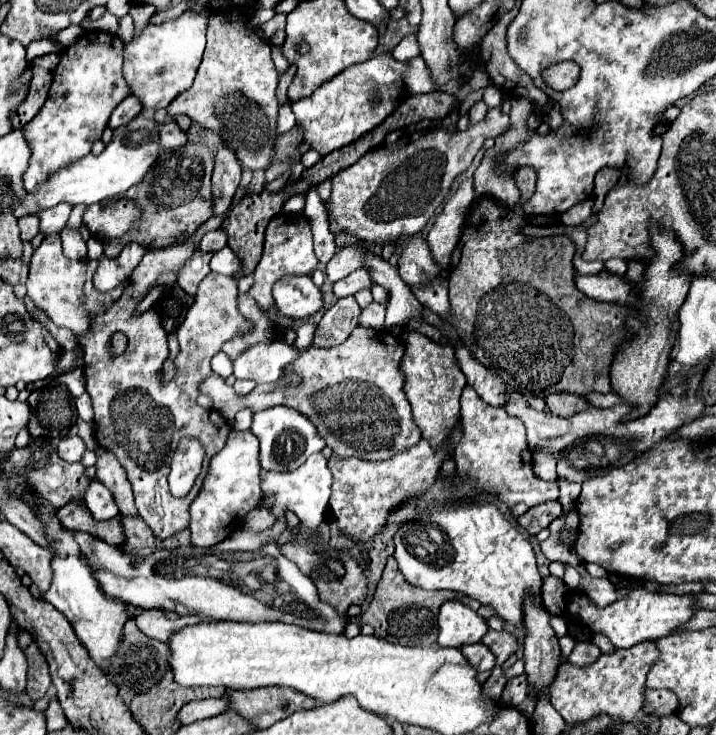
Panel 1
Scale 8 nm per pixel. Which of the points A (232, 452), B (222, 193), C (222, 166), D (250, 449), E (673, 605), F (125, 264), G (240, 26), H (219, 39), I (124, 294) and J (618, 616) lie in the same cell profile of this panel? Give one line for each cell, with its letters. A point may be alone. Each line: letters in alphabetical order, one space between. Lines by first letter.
A D
B C
E J
F
G H
I

